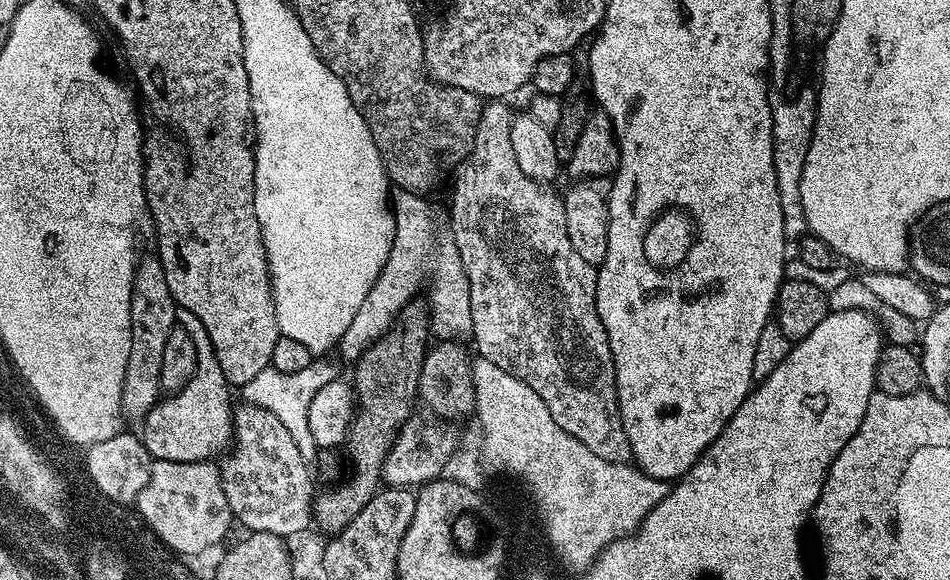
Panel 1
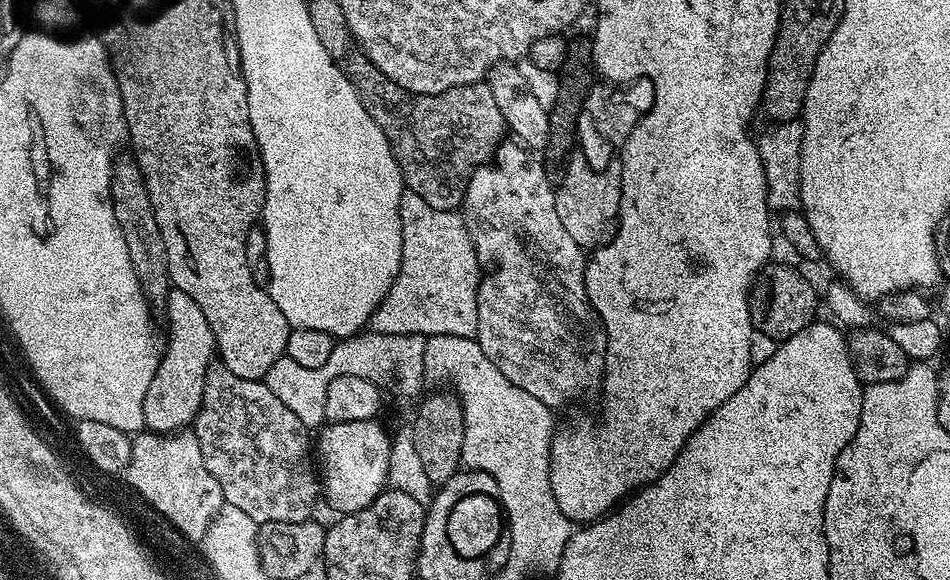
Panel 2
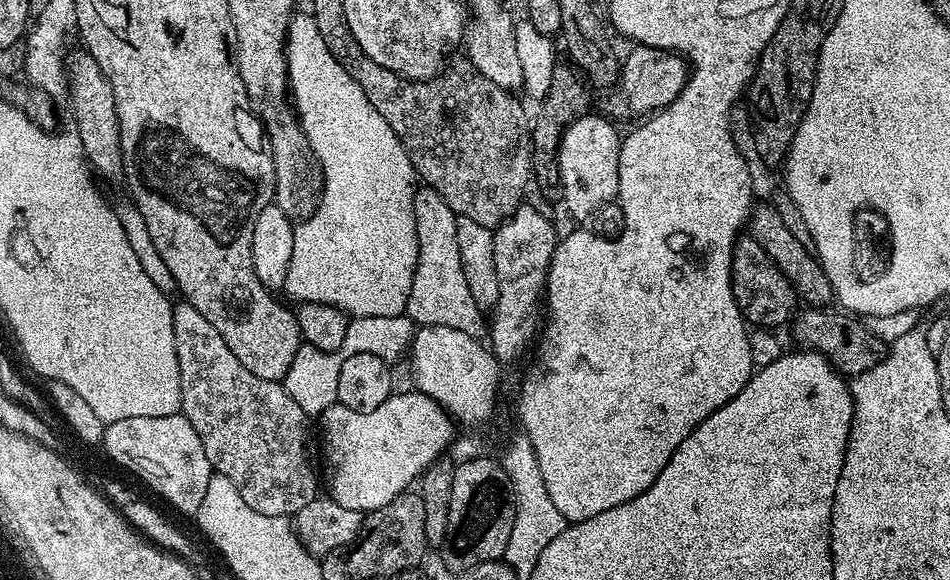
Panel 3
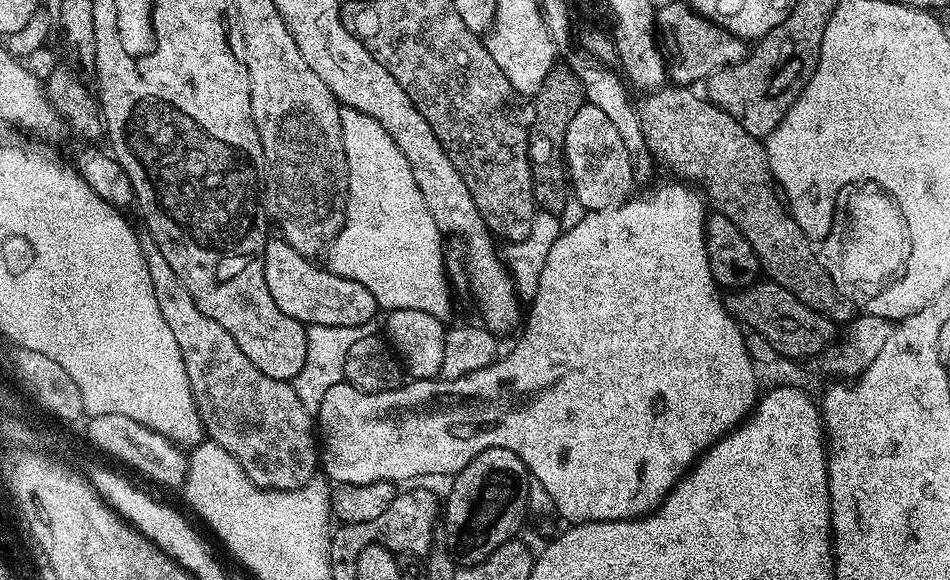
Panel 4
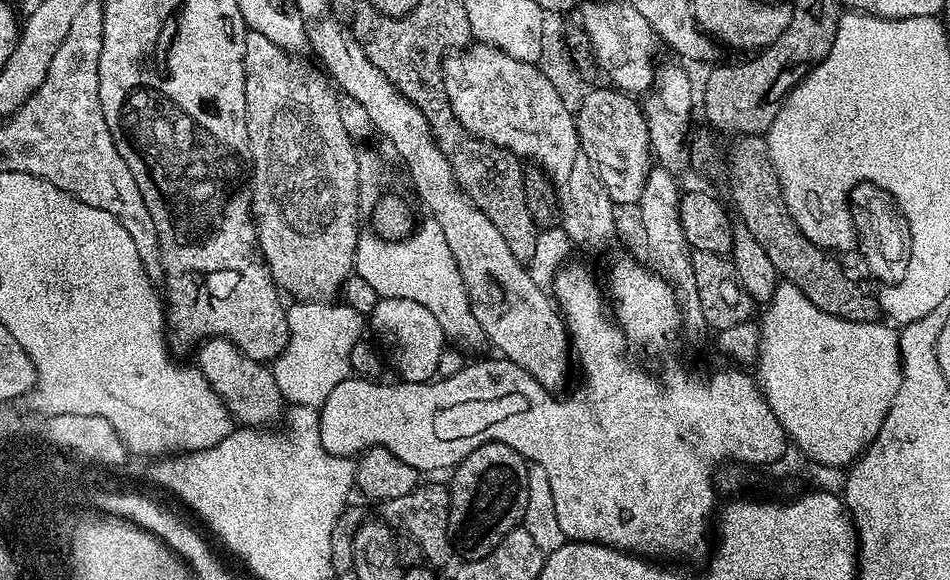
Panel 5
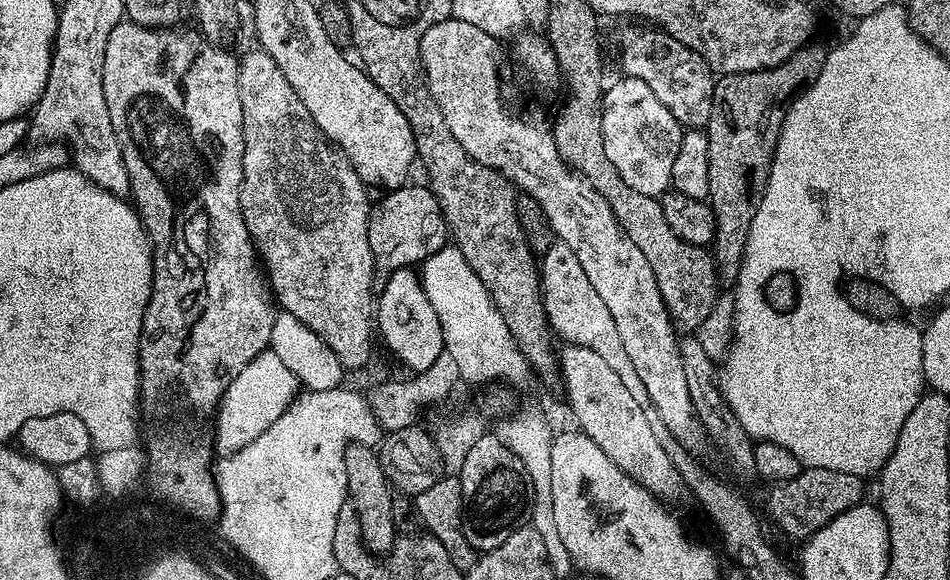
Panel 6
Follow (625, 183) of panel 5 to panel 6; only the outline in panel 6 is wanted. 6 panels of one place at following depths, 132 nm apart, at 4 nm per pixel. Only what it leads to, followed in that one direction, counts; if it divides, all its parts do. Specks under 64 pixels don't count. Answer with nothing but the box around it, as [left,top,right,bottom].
[602,75,682,198]

